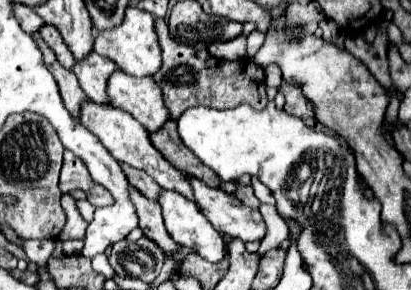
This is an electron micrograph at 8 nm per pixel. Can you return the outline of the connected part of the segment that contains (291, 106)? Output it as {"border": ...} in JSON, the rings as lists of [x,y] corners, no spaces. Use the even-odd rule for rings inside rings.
{"border":[[[282,82],[282,86],[278,88],[284,98],[286,98],[286,104],[284,104],[284,110],[302,118],[310,128],[314,130],[324,130],[328,132],[318,120],[316,120],[316,114],[314,114],[314,106],[310,106],[310,102],[306,102],[306,96],[302,94],[302,90],[298,90],[298,86],[294,86],[294,82]]]}

